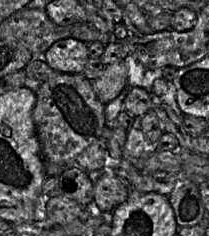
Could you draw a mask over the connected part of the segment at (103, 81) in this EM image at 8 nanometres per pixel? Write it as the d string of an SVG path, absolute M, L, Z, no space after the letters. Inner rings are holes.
M124 61L108 65L103 74L92 81L92 86L104 105L117 98L128 86L128 70Z

